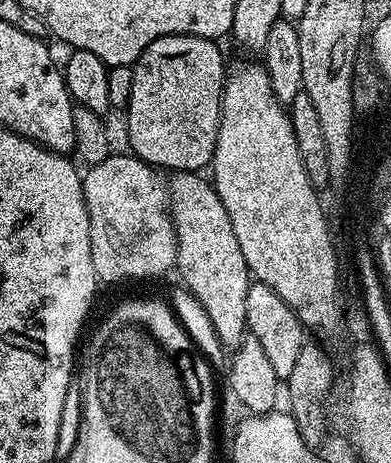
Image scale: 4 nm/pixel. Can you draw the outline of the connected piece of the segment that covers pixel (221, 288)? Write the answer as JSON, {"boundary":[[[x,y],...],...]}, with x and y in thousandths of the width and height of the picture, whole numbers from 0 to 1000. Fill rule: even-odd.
{"boundary":[[[453,371],[435,382],[432,447],[453,514],[448,579],[471,618],[519,663],[552,730],[583,756],[598,756],[616,747],[624,726],[634,724],[627,635],[647,598],[632,583],[616,531],[606,531],[596,479],[586,479],[586,462],[550,415],[547,395],[537,387],[517,389],[514,382],[496,371]]]}

